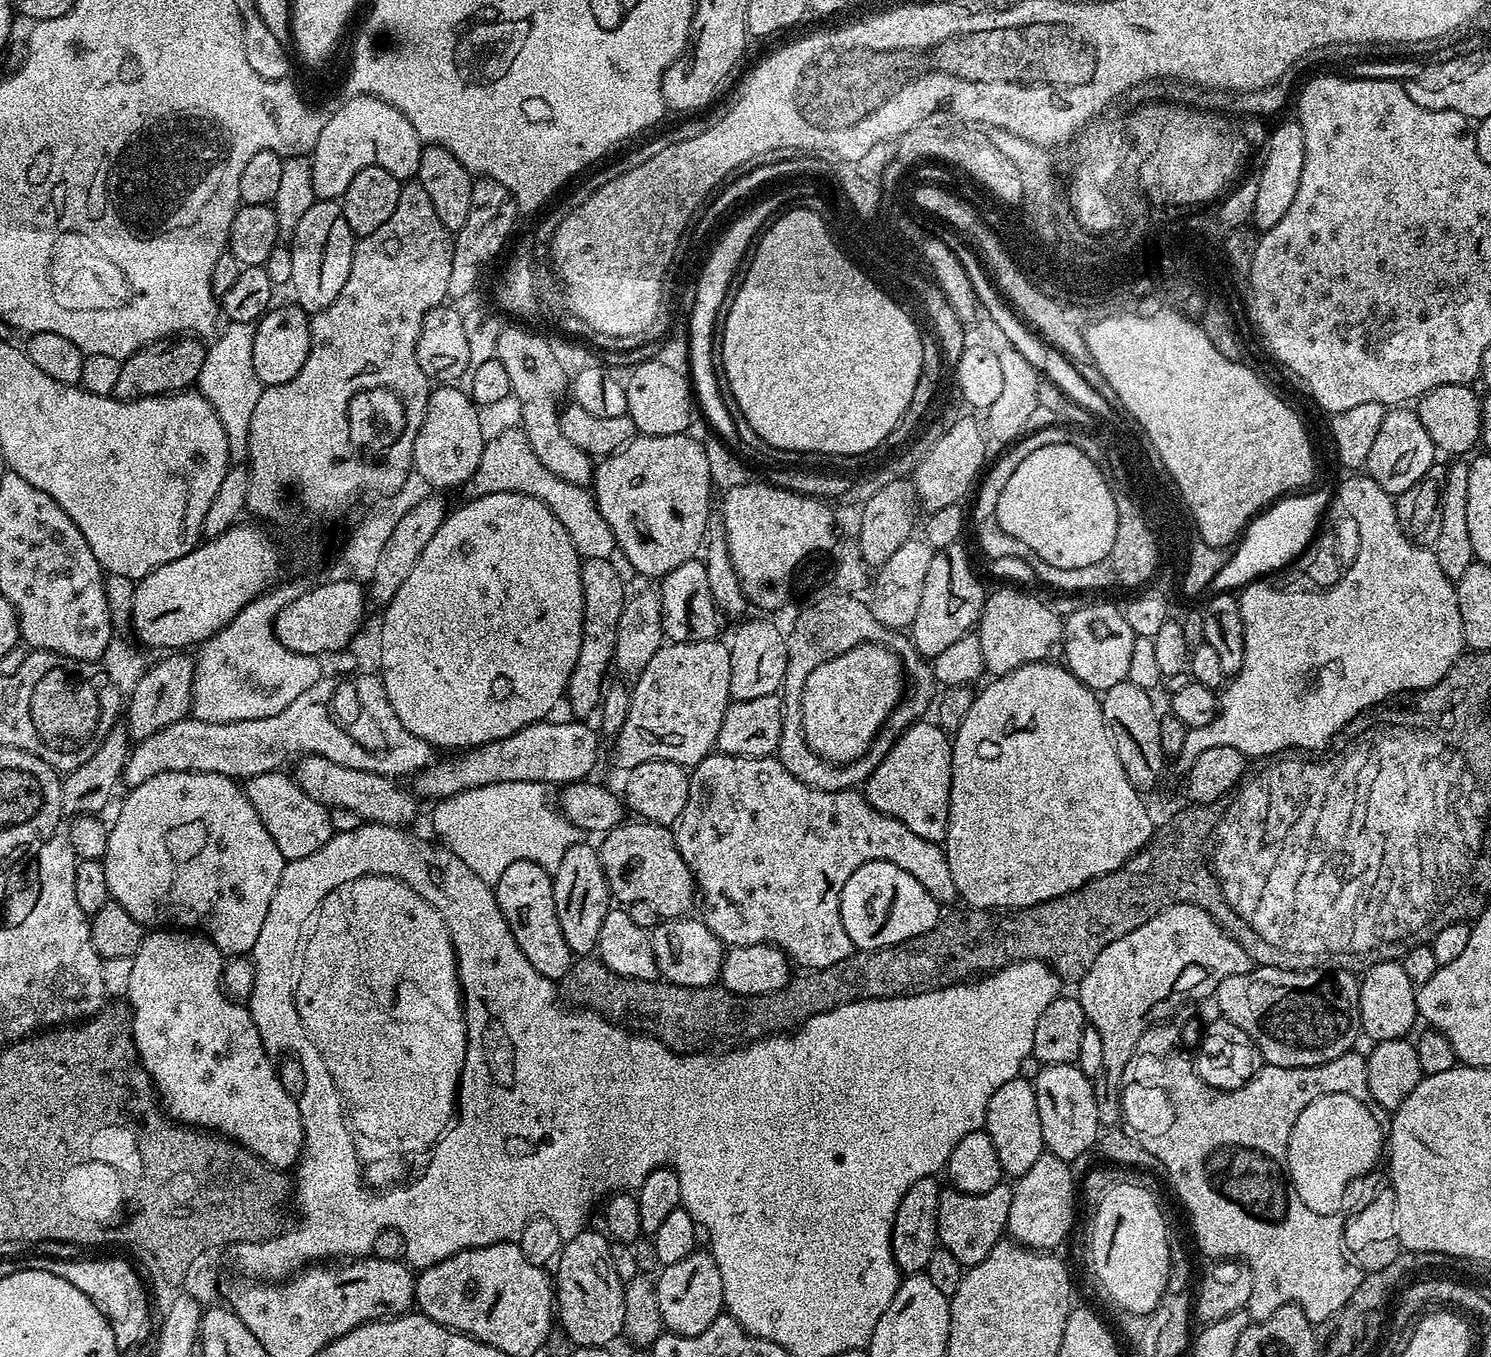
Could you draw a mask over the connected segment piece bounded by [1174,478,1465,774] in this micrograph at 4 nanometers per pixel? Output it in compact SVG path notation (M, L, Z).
M1363 478L1360 481L1352 480L1348 485L1343 485L1342 491L1347 497L1360 503L1350 513L1351 519L1356 521L1356 529L1362 536L1362 543L1358 546L1358 558L1354 562L1354 566L1350 566L1350 570L1346 570L1346 574L1337 584L1318 592L1284 592L1280 588L1272 587L1268 582L1253 582L1245 584L1243 588L1239 589L1238 599L1244 627L1242 670L1238 670L1236 677L1227 681L1218 700L1216 717L1206 726L1188 729L1186 742L1182 742L1182 750L1174 758L1174 764L1180 774L1186 774L1190 770L1190 766L1194 766L1198 754L1206 754L1206 750L1210 750L1214 746L1234 746L1234 750L1238 750L1245 758L1252 758L1252 756L1267 758L1287 753L1289 750L1323 750L1329 747L1343 732L1344 727L1356 717L1363 716L1365 712L1383 705L1389 698L1395 698L1406 692L1416 692L1419 688L1434 686L1465 651L1462 614L1458 614L1456 585L1446 578L1446 574L1442 574L1442 566L1438 566L1438 558L1431 547L1415 544L1410 538L1406 538L1406 534L1398 522L1394 496L1384 490L1378 482L1369 478Z

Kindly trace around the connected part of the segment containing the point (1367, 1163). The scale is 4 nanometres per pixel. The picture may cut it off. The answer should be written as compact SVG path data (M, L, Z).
M1331 1092L1314 1098L1314 1102L1298 1114L1287 1142L1288 1175L1298 1198L1310 1206L1314 1214L1334 1216L1345 1211L1344 1195L1348 1187L1379 1160L1381 1163L1386 1132L1378 1126L1376 1113L1369 1105L1350 1098L1345 1092Z

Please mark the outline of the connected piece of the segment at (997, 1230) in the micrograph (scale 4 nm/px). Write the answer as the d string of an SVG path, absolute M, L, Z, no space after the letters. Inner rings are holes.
M1004 1182L994 1186L994 1190L986 1190L986 1194L966 1194L951 1186L945 1187L938 1202L939 1247L950 1250L965 1266L982 1262L1005 1235L1011 1201L1012 1189Z

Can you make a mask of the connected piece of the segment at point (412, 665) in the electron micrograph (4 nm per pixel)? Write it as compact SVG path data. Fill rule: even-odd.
M518 492L486 494L474 500L461 503L461 505L461 508L456 508L453 512L451 509L445 515L442 526L438 526L434 538L430 538L430 542L426 542L426 546L422 550L418 562L414 562L414 570L410 570L410 574L406 574L402 586L398 586L398 594L392 596L392 601L389 604L383 605L382 612L384 612L384 621L380 624L380 669L378 669L380 681L384 683L384 689L386 690L386 698L390 698L390 706L394 710L394 714L398 714L398 722L402 722L402 726L406 726L406 730L410 730L410 734L422 738L427 744L433 745L437 749L452 748L451 750L479 748L482 744L489 744L495 740L501 740L518 730L522 730L526 726L537 724L540 720L549 719L555 713L552 711L555 710L556 703L559 700L561 703L565 699L570 674L578 662L578 654L582 646L582 638L584 637L584 587L582 586L582 578L580 577L582 557L576 551L576 546L571 540L570 535L567 534L566 528L562 526L561 522L551 513L547 506L535 500L533 497Z

